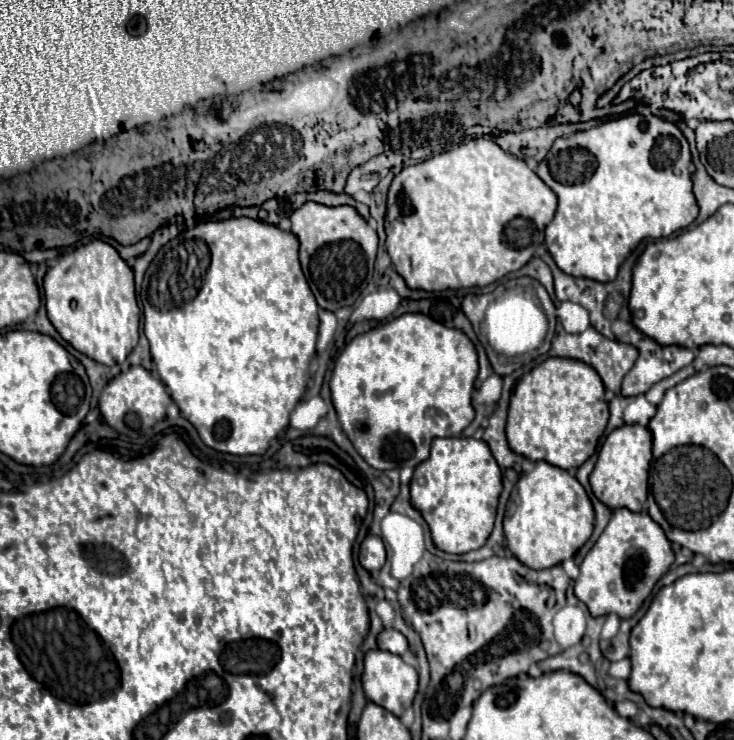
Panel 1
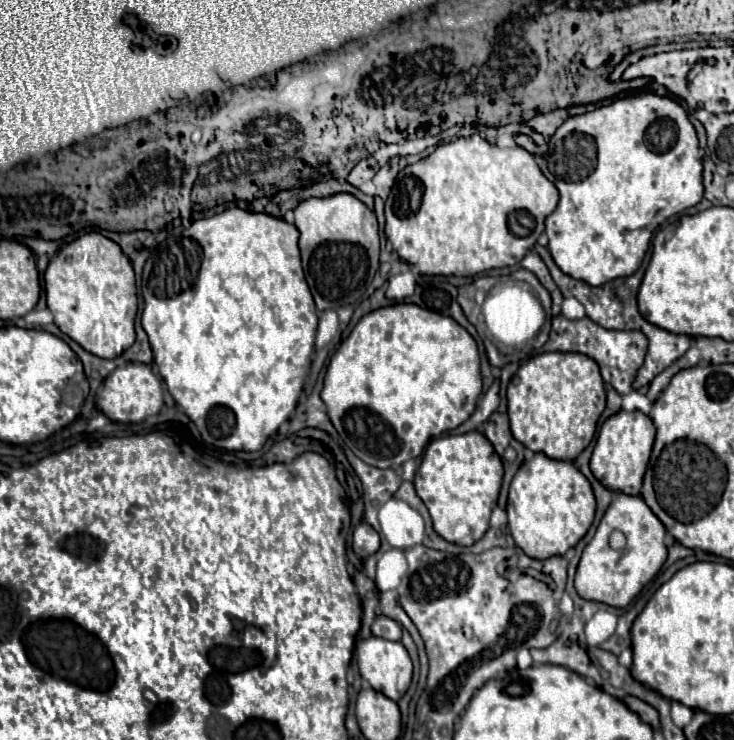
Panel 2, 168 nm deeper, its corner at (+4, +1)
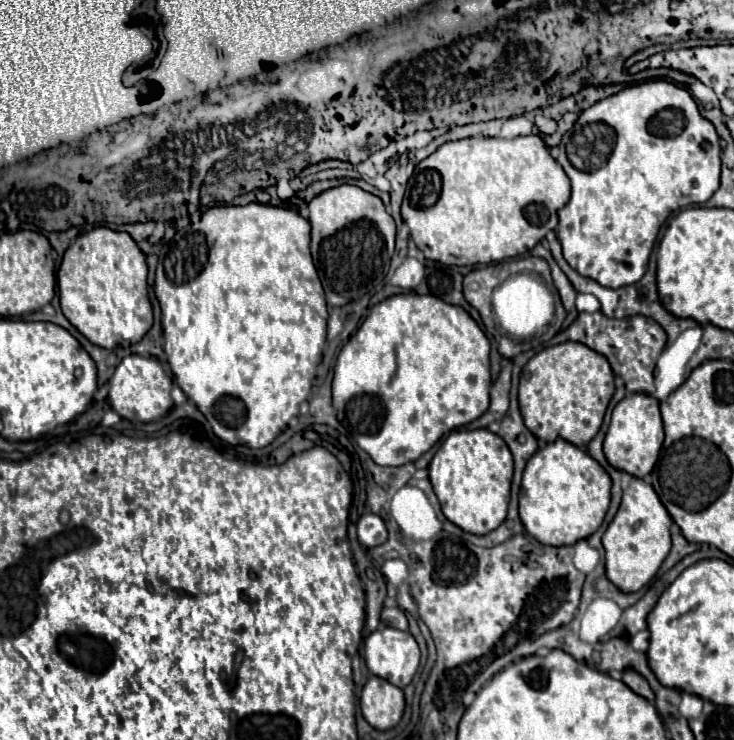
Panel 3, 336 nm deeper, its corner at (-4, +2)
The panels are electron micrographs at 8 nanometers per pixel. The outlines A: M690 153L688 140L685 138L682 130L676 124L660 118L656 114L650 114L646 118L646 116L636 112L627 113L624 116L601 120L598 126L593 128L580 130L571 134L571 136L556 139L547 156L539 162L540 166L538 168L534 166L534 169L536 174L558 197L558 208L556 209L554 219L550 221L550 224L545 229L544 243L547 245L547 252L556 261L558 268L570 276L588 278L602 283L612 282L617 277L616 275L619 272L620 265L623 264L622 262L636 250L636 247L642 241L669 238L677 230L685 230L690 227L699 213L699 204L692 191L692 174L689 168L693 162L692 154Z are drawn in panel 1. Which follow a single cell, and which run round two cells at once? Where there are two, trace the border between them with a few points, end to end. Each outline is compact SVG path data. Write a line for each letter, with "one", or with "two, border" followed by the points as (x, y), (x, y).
A: one

